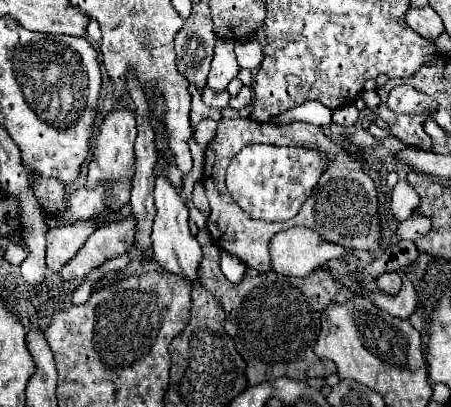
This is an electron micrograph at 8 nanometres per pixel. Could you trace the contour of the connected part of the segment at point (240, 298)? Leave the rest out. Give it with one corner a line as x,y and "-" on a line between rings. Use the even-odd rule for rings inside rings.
207,245
203,247
199,281
223,303
227,315
225,331
233,337
237,351
247,363
249,385
273,381
283,375
305,381
311,377
327,377
337,371
331,361
319,359
313,353
313,347
321,331
323,309
331,301
349,301
355,293
347,291
327,269
317,269
303,279
269,271
255,277
245,275
239,285
231,285
219,269
217,247

